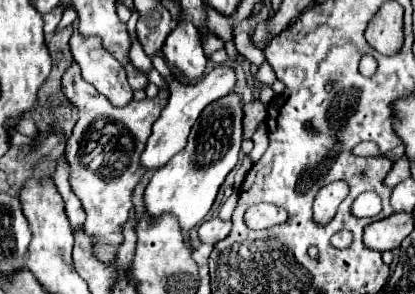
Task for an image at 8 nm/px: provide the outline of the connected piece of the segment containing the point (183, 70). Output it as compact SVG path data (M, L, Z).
M178 23L166 37L162 51L166 61L170 61L178 75L186 81L196 81L200 75L204 75L208 57L202 49L194 23Z

